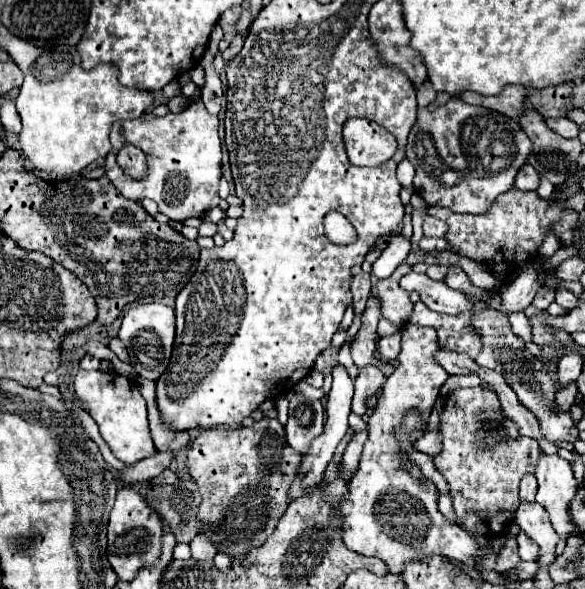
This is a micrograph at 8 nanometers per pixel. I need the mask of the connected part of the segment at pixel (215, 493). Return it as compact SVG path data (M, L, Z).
M262 417L252 427L214 427L200 433L188 449L188 473L194 477L200 493L198 505L198 521L202 525L200 535L208 535L218 553L226 553L230 559L238 559L244 563L250 549L262 545L270 533L276 529L278 519L284 515L288 507L288 493L300 471L298 453L286 445L284 427L278 419Z

